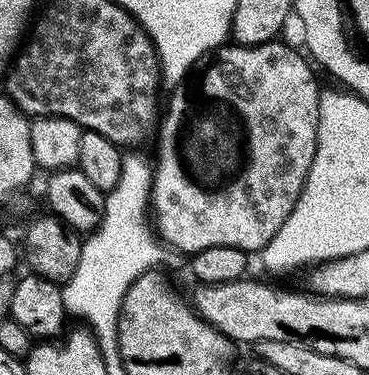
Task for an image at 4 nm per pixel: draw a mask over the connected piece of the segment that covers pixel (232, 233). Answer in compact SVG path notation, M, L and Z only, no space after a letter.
M280 41L263 42L257 46L225 44L219 47L183 83L182 89L184 91L180 91L180 88L173 89L176 91L173 92L172 99L168 102L168 111L166 109L163 111L162 117L158 122L158 134L160 132L160 167L159 164L155 167L155 177L152 179L152 194L150 197L150 210L154 215L155 233L173 251L185 250L185 255L188 256L215 246L233 246L245 252L253 252L252 250L256 250L256 252L263 251L264 245L276 235L278 228L282 228L282 224L286 224L294 204L299 200L302 188L308 179L312 161L316 155L322 86L316 83L316 78L312 75L313 67L310 65L309 59L303 53L300 55L298 51L291 50L286 43Z

